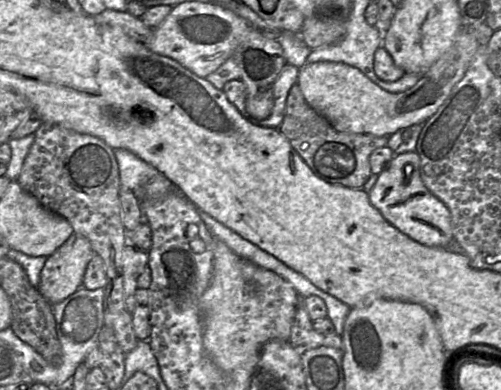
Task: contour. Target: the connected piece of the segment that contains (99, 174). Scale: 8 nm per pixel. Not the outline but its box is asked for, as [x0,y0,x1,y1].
[16,122,138,354]

